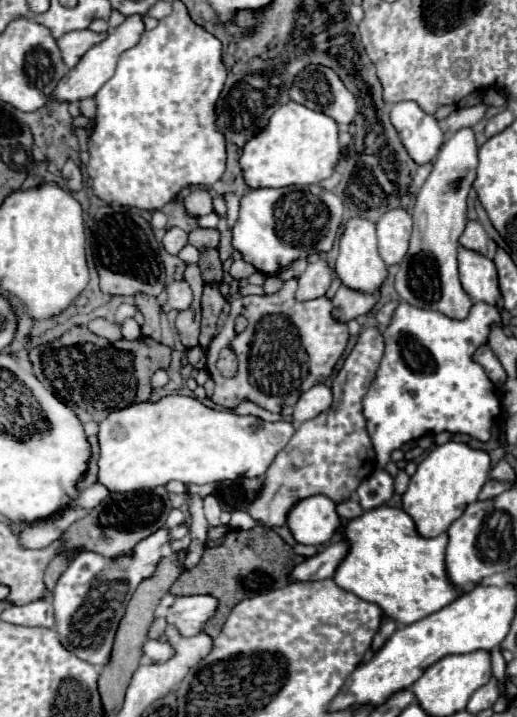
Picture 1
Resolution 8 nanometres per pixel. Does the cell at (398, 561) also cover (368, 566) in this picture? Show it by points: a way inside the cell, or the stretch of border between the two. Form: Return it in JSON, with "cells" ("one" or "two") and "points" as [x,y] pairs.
{"cells":"one","points":[[383,563]]}

